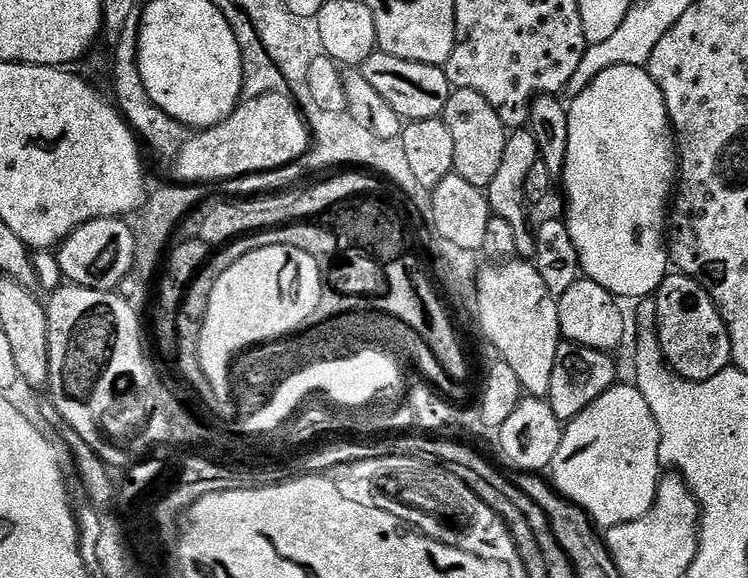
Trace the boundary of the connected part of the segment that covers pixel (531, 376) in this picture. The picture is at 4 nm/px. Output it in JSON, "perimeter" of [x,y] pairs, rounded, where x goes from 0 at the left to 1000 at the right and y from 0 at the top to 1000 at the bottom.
{"perimeter":[[[686,446],[672,453],[658,453],[640,465],[634,486],[636,505],[636,554],[642,559],[643,583],[660,595],[668,621],[693,652],[697,673],[706,685],[731,687],[735,675],[735,647],[741,647],[741,619],[751,593],[746,557],[746,519],[730,502],[725,474],[719,474],[715,455],[701,446]]]}

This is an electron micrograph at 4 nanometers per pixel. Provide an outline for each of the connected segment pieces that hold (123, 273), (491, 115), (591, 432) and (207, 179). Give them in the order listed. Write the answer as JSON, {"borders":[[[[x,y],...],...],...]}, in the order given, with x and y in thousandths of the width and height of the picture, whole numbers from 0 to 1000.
{"borders":[[[[143,374],[104,391],[78,426],[78,460],[87,486],[111,498],[147,505],[172,483],[179,460],[179,405],[170,379]]],[[[611,152],[602,163],[591,206],[607,244],[606,299],[623,308],[628,322],[651,329],[655,315],[660,315],[660,301],[666,301],[666,287],[671,287],[671,266],[676,261],[680,223],[675,221],[671,204],[666,204],[660,183],[655,183],[655,176],[650,176],[639,156],[622,152]]],[[[825,661],[799,689],[794,689],[783,709],[753,735],[746,785],[741,785],[738,794],[737,836],[754,863],[765,867],[786,888],[786,898],[803,915],[848,903],[865,889],[877,860],[877,843],[885,822],[885,804],[880,792],[881,770],[880,730],[874,730],[874,716],[869,716],[864,689],[858,689],[849,663]]],[[[376,159],[322,171],[316,189],[285,221],[253,234],[234,270],[230,298],[237,313],[277,322],[287,311],[309,315],[337,298],[366,296],[394,284],[414,251],[413,218],[394,171]]]]}

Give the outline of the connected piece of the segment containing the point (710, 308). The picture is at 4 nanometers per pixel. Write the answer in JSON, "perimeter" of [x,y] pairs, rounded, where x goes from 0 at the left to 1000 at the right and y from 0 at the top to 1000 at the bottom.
{"perimeter":[[[900,469],[888,479],[881,502],[874,507],[877,521],[877,583],[882,587],[882,604],[888,625],[893,628],[904,649],[913,657],[948,657],[964,644],[967,637],[979,630],[979,600],[976,578],[971,571],[971,557],[965,557],[963,540],[955,529],[949,509],[926,478],[917,478],[912,471]]]}

